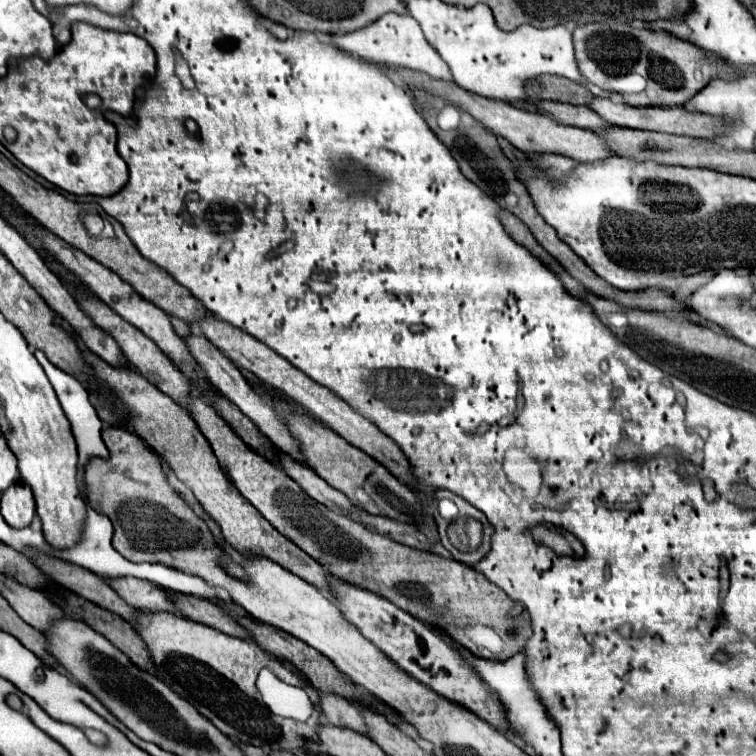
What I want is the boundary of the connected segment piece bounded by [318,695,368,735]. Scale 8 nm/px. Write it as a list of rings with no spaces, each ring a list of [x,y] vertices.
[[[320,695],[320,711],[324,715],[324,721],[334,727],[346,727],[360,735],[368,735],[368,727],[364,719],[360,719],[360,711],[338,695]]]

